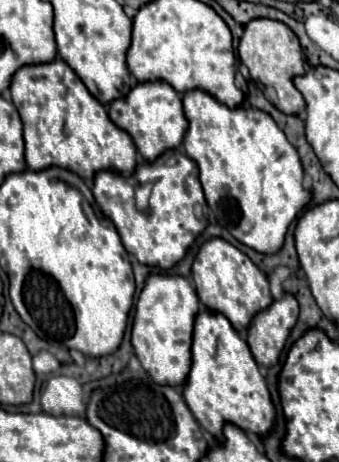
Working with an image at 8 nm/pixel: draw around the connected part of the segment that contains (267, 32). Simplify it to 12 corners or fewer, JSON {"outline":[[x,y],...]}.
{"outline":[[280,21],[244,27],[238,57],[276,95],[276,109],[306,107],[292,79],[304,75],[298,37]]}

